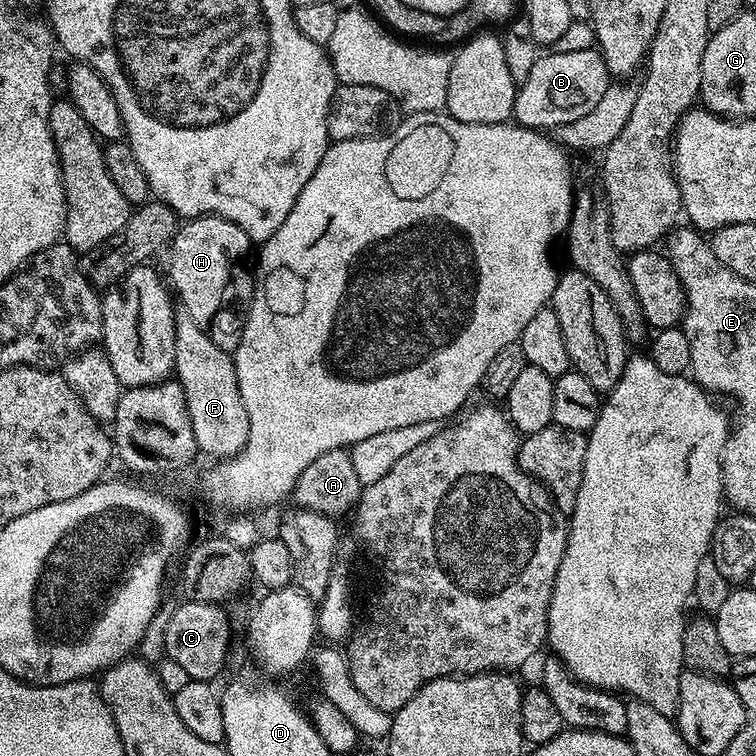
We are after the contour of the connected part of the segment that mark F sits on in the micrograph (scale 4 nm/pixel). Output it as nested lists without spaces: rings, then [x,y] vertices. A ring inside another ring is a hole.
[[[182,310],[176,314],[176,367],[175,379],[180,381],[182,390],[186,394],[186,410],[190,410],[190,426],[194,426],[196,447],[201,453],[216,456],[217,461],[236,456],[246,446],[248,441],[248,419],[246,406],[242,402],[242,394],[238,390],[238,378],[233,357],[224,352],[209,338],[207,332]]]

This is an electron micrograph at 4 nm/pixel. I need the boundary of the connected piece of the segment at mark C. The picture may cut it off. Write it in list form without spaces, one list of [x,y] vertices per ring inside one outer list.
[[[184,600],[174,607],[166,629],[165,657],[178,662],[186,670],[189,680],[215,681],[215,676],[228,660],[228,647],[232,644],[232,628],[228,616],[219,603],[207,604],[201,600]]]

